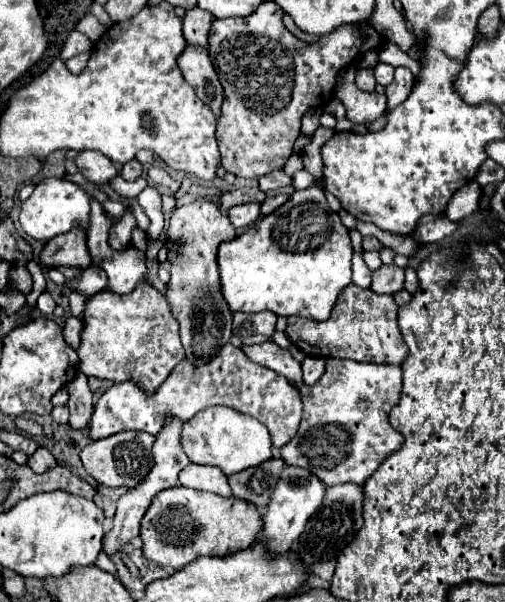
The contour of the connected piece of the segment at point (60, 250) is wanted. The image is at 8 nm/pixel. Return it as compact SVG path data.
M74 227L60 239L52 239L44 245L40 263L46 267L76 267L86 269L92 265L86 247L86 235L80 227Z

